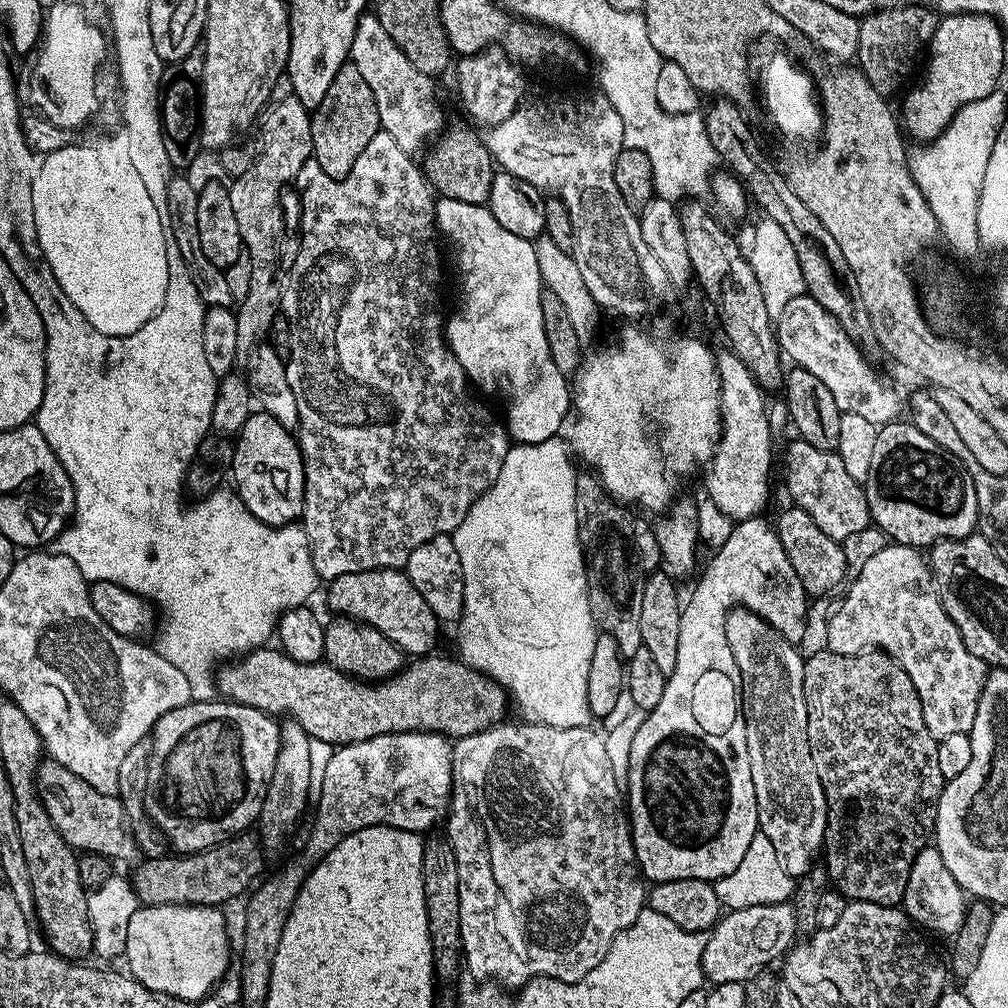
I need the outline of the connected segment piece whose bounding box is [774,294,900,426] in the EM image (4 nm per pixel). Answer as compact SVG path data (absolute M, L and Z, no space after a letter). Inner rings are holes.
M803 295L786 302L786 310L775 319L776 342L797 368L810 370L834 394L838 410L859 414L878 426L891 424L900 412L900 392L864 357L865 349L850 338L840 323L813 296Z

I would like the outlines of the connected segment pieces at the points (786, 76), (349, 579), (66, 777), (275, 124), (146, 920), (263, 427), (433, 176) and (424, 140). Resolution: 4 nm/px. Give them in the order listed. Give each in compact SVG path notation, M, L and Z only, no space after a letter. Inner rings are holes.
M772 52L760 64L758 96L764 99L764 108L772 124L788 140L812 140L824 131L824 113L818 99L818 84L811 80L784 52Z
M371 568L361 572L351 572L336 576L327 585L327 588L328 604L336 611L333 613L337 617L358 620L362 624L370 625L386 638L390 638L390 642L394 642L394 646L398 646L401 652L412 658L429 655L435 649L432 647L435 646L436 639L440 636L441 621L436 619L434 610L430 610L430 606L426 606L426 598L422 598L422 594L418 594L418 590L414 590L407 571L394 568Z
M51 758L45 759L37 768L35 785L46 814L50 814L50 822L54 822L58 834L62 834L73 850L96 852L113 862L137 859L138 840L128 827L128 815L119 795L107 796L94 790L94 786L82 782L78 774L70 774L66 766Z
M285 94L280 101L269 103L259 117L260 132L268 141L258 152L252 165L244 174L231 181L228 193L230 206L238 217L238 234L248 252L253 269L250 290L235 309L238 322L237 357L244 358L255 353L257 345L271 333L274 318L281 315L280 297L282 284L276 280L276 247L280 244L280 231L284 228L284 212L280 209L280 191L284 184L291 185L298 170L312 155L312 117L309 105L298 98Z
M171 904L170 906L150 906L143 905L136 909L136 913L130 918L130 926L126 926L126 950L123 959L128 960L127 971L137 980L141 986L148 988L151 992L166 994L174 997L175 1000L191 1000L193 1002L205 999L208 992L224 975L228 972L228 920L223 916L219 907L194 906L193 904Z
M256 410L246 418L242 430L234 440L234 458L232 459L231 479L236 479L235 495L263 524L271 528L281 528L283 524L290 524L301 519L304 500L304 457L300 454L297 437L289 429L276 422L270 414Z
M449 125L443 131L425 153L422 171L439 197L453 198L454 201L468 202L471 205L485 205L496 173L496 164L489 154L487 143L481 137L478 138L473 127L466 126Z
M374 14L361 16L358 26L354 30L354 42L350 63L358 66L362 78L370 85L370 91L374 93L374 102L378 106L378 118L380 127L402 150L410 154L423 153L429 147L433 138L441 135L445 127L444 108L436 97L436 83L433 77L422 74L402 50L386 34L382 22Z

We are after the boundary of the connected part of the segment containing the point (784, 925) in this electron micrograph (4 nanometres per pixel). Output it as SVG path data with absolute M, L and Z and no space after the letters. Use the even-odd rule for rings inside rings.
M791 903L759 904L725 911L716 927L707 933L700 949L703 979L713 985L726 982L744 984L759 971L772 966L787 953L797 939ZM708 939L708 940L707 940Z

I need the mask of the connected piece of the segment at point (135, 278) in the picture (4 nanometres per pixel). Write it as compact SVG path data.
M122 130L108 135L102 134L90 142L71 142L67 145L47 153L39 161L32 178L32 209L34 210L34 226L38 230L38 242L42 246L42 254L54 274L58 278L58 286L62 286L62 294L74 302L78 312L81 312L90 326L107 336L129 336L140 328L151 325L153 316L164 307L166 286L168 285L168 267L166 266L166 234L162 234L162 221L158 218L158 209L138 170L134 170L134 162L130 162L130 142Z

